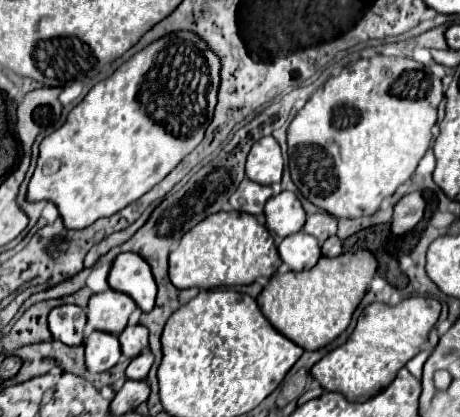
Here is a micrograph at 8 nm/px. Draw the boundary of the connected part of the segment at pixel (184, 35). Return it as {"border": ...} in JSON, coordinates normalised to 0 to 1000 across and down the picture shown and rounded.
{"border":[[[413,72],[361,82],[296,125],[248,177],[213,197],[187,225],[187,235],[148,273],[135,307],[91,336],[83,393],[61,441],[61,480],[113,480],[130,504],[139,542],[157,552],[187,547],[213,523],[243,518],[296,484],[352,436],[391,384],[439,341],[470,254],[478,158],[474,129]]]}

